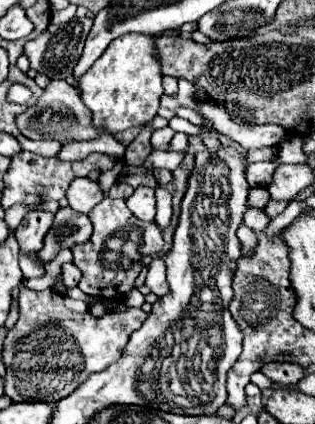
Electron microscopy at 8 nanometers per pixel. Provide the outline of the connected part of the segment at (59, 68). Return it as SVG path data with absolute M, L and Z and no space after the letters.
M76 17L62 27L50 25L44 33L40 33L36 39L28 41L24 47L24 53L30 57L30 67L48 75L50 79L64 79L64 81L72 83L72 67L74 67L76 59L80 57L80 51L84 47L90 27L92 27L90 17Z

